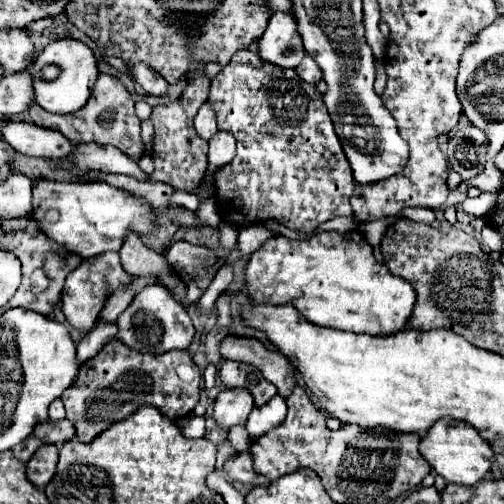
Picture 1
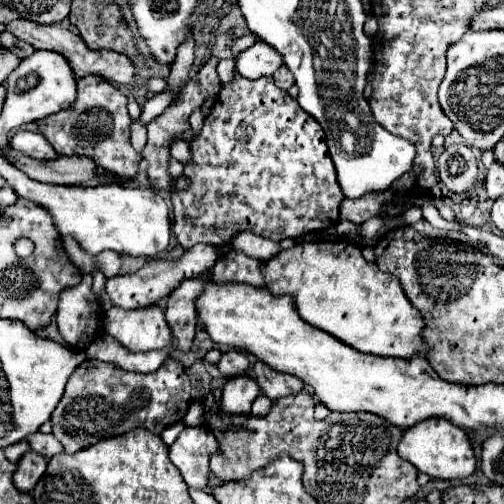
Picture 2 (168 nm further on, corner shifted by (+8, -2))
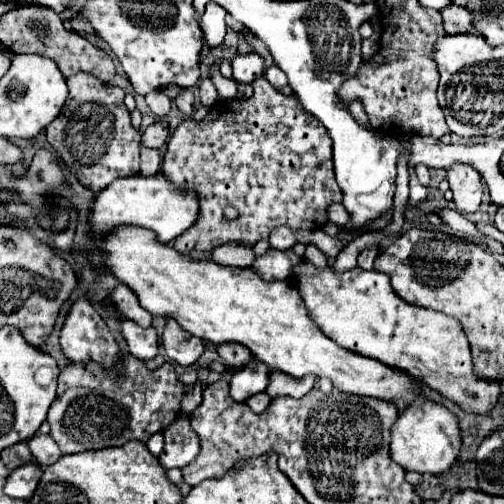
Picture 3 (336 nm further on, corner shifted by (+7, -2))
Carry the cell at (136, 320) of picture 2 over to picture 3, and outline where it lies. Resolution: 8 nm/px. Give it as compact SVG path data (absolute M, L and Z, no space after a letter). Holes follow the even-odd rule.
M123 319L119 323L119 329L129 345L129 353L141 361L149 361L157 355L159 351L159 339L157 339L157 333L153 327L149 329L143 329L143 327L137 327L133 321L129 319Z

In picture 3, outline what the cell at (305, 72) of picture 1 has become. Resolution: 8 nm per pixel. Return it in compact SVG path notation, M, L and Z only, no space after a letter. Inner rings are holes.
M269 67L269 69L265 71L265 77L267 77L267 81L269 81L273 87L285 87L285 85L287 85L287 79L285 79L285 75L283 75L283 71L281 71L279 67Z

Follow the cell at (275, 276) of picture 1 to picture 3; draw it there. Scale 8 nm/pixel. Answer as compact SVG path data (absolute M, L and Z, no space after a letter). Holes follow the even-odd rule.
M303 259L295 267L296 285L307 303L311 319L341 347L373 357L393 369L405 371L427 387L457 403L465 413L487 415L501 395L497 381L479 379L473 371L469 341L455 317L405 303L391 289L389 277L379 271L345 271L337 275L331 267L319 271Z

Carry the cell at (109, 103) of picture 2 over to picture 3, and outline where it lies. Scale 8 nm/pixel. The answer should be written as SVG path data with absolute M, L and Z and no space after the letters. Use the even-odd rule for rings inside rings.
M77 73L67 79L69 97L59 117L45 129L47 141L61 155L79 183L95 193L113 179L139 173L141 133L131 125L131 115L123 103L125 91L107 85L89 73Z

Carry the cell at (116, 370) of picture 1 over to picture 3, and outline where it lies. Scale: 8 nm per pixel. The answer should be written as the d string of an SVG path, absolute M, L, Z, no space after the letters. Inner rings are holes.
M125 355L121 365L125 369L123 379L103 375L97 363L89 363L89 367L67 365L61 371L57 399L47 417L51 425L49 435L59 445L61 453L121 447L131 439L145 443L153 433L163 431L181 415L183 383L177 379L171 363L165 363L157 371L149 371L145 363L133 355Z

